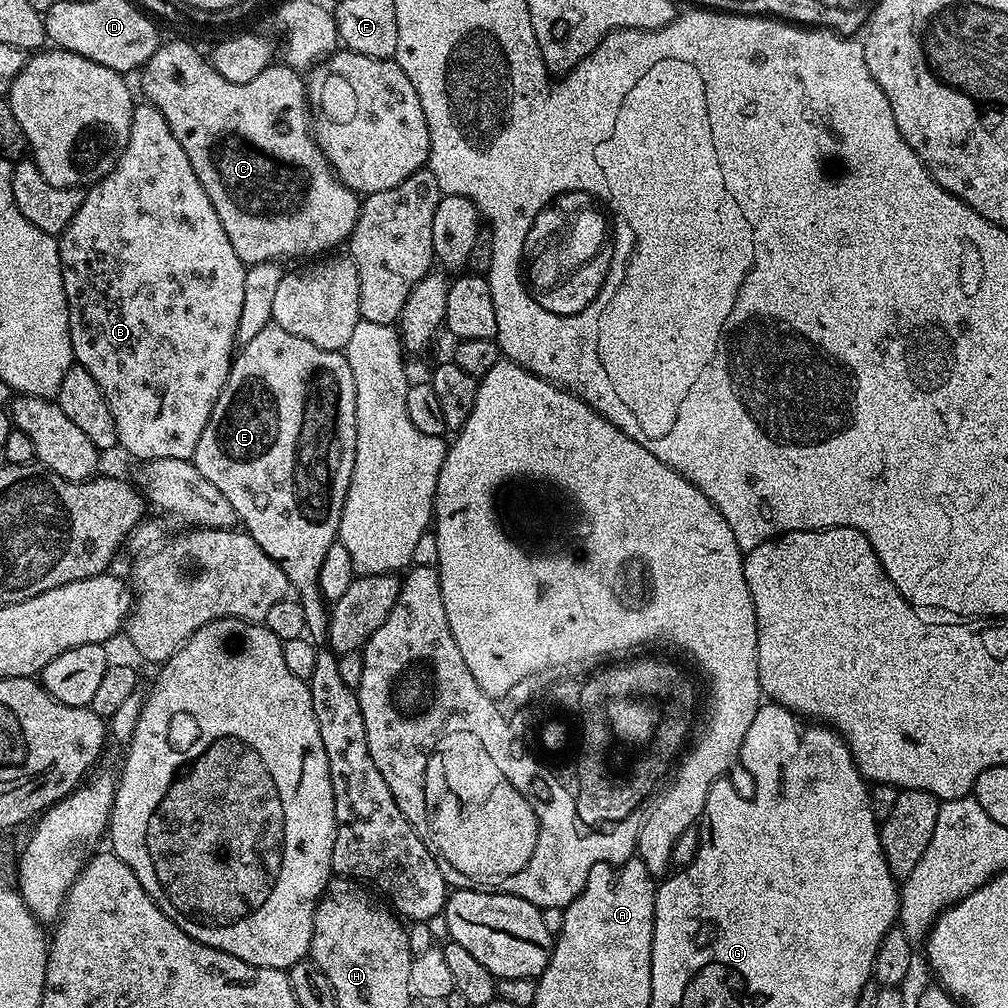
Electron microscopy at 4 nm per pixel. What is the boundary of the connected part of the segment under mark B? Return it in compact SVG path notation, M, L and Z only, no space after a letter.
M147 102L137 103L133 107L130 138L120 159L116 161L110 175L102 177L85 191L82 206L78 206L78 214L74 214L66 230L60 233L58 243L62 282L68 303L72 354L75 363L90 370L94 382L98 382L110 414L114 414L119 447L137 456L135 459L140 462L158 458L192 460L196 454L198 438L202 438L202 430L206 430L206 422L210 422L214 402L218 402L218 394L232 368L234 349L237 347L238 318L242 318L242 282L246 265L240 261L238 254L234 254L234 246L230 246L230 238L226 238L226 230L222 230L222 222L214 206L210 206L210 198L206 198L206 190L202 190L202 182L198 182L198 174L194 174L190 158L186 158L186 150L182 150L178 138L174 138L174 130L166 126L162 110Z

